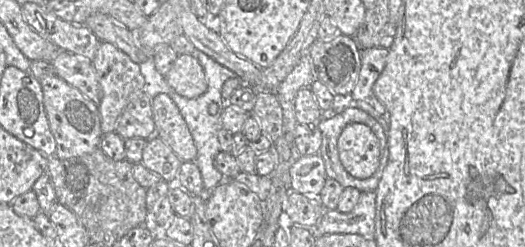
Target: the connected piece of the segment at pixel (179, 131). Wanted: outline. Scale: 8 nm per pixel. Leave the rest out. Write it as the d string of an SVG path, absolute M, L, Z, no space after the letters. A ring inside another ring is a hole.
M166 93L152 97L152 114L156 135L183 161L193 161L197 149L180 110Z

